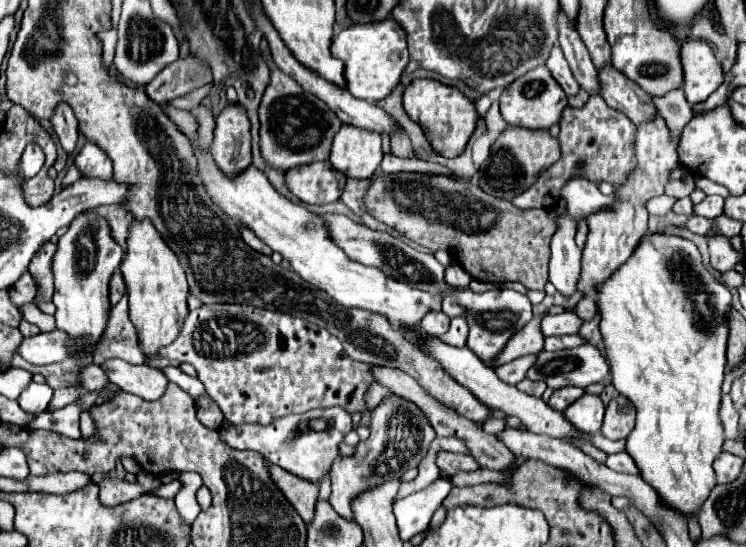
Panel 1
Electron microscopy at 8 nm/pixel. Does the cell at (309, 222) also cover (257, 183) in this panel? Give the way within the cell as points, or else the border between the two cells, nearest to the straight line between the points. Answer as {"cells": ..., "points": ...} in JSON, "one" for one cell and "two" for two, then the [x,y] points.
{"cells":"one","points":[[283,209]]}

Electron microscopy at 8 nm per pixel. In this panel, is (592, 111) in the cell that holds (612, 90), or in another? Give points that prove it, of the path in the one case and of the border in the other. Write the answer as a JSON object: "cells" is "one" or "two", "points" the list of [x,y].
{"cells":"two","points":[[599,94],[612,109],[624,113],[624,115],[627,115],[632,120],[632,123],[636,124]]}

